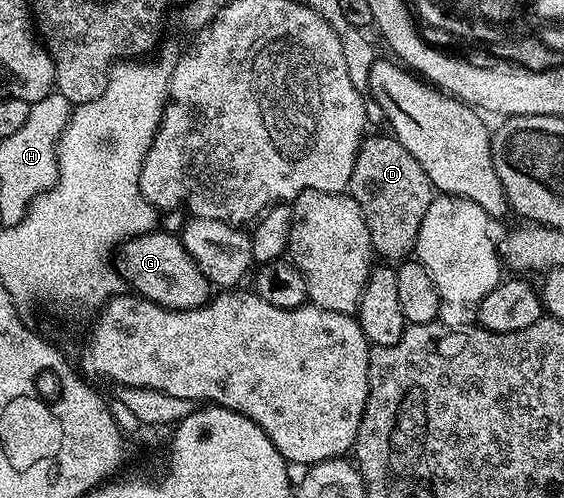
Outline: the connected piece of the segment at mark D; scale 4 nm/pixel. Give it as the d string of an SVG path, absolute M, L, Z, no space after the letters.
M367 136L359 147L356 165L353 166L352 177L350 178L349 192L354 200L360 205L361 215L365 224L368 225L371 248L390 259L398 261L413 252L417 244L420 221L423 220L424 213L427 212L428 205L434 198L434 188L430 178L424 171L412 153L404 149L393 136L372 137Z

